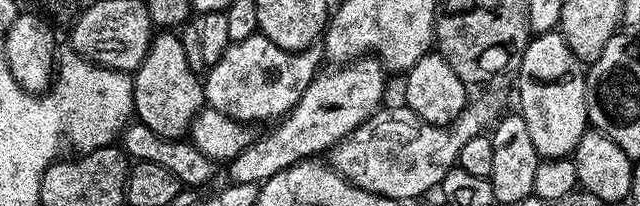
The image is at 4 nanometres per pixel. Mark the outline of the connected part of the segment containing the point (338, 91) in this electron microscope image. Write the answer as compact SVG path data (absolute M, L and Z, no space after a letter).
M371 55L351 63L341 64L339 67L332 67L329 73L327 71L317 73L310 87L306 87L302 99L298 99L298 103L291 109L288 116L274 127L277 129L272 130L265 137L260 138L259 136L234 161L227 162L226 169L228 169L229 177L227 180L234 185L242 183L260 185L274 175L278 175L278 171L297 165L299 161L315 158L323 149L324 152L331 150L333 145L339 143L346 135L350 135L359 125L366 123L366 119L373 117L377 109L381 108L383 101L380 100L384 97L384 76L386 76L384 66Z

